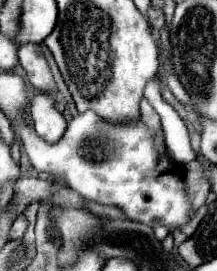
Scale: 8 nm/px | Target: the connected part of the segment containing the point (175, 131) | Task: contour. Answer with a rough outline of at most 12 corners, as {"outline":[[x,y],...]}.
{"outline":[[156,78],[144,96],[160,114],[166,148],[180,164],[192,162],[186,124],[160,96]]}

